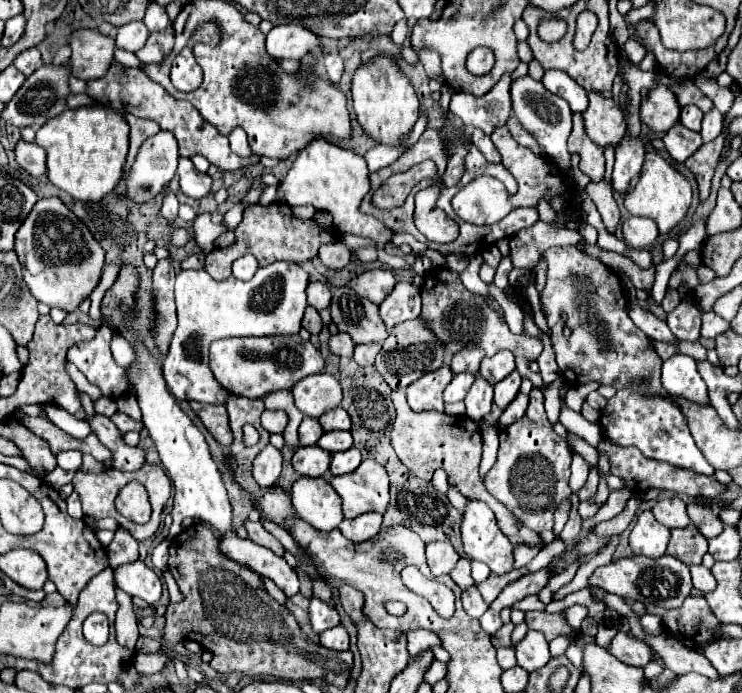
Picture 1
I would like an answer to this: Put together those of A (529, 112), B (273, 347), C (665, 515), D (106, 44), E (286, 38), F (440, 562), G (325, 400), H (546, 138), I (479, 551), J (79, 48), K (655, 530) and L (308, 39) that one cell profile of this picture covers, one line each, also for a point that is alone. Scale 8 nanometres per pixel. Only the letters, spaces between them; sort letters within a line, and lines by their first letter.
A H
B
C
D J
E L
F
G
I
K

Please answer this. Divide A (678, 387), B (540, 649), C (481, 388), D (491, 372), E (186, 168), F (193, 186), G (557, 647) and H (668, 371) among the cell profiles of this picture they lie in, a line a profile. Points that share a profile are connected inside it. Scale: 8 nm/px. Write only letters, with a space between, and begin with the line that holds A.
A H
B
C
D
E F
G

